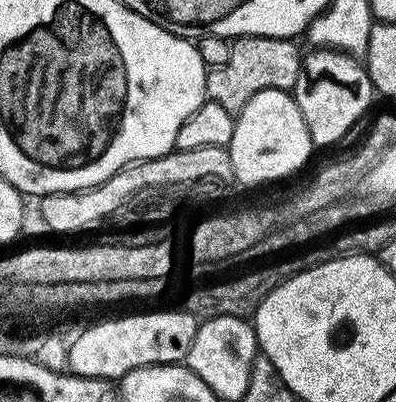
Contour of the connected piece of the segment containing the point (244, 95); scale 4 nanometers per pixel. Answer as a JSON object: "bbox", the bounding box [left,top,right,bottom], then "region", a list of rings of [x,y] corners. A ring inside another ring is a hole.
{"bbox":[208,36,304,114],"region":[[[265,36],[239,37],[231,45],[233,48],[228,52],[228,61],[221,68],[213,67],[209,71],[208,100],[233,114],[239,114],[251,100],[266,90],[291,93],[304,68],[304,56],[296,44],[299,43]]]}

